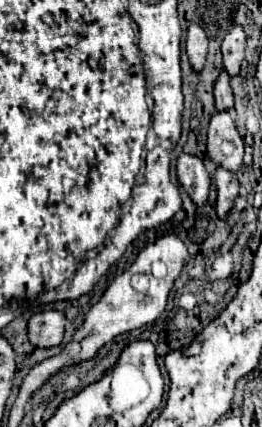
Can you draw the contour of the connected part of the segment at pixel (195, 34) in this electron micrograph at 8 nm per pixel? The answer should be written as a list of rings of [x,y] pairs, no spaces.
[[[193,23],[189,27],[185,49],[187,49],[187,57],[189,57],[189,63],[191,63],[193,71],[199,73],[203,69],[205,57],[207,57],[207,37],[205,37],[205,31],[201,29],[201,25]]]

